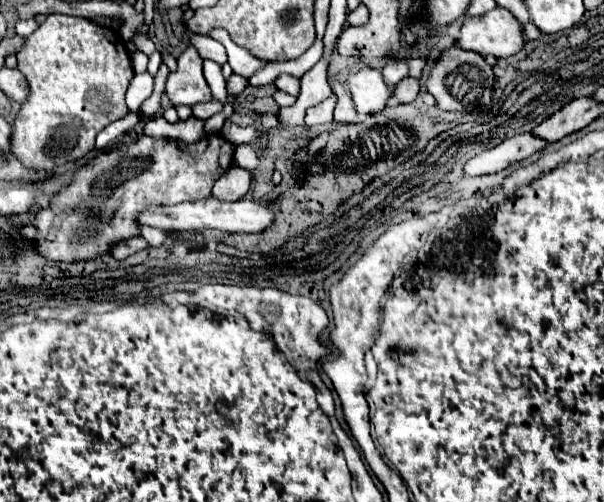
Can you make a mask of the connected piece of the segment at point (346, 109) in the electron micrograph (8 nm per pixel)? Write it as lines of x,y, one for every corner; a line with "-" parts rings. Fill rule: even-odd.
333,81
333,91
335,91
335,95
337,95
335,121
337,121
337,123
349,123
349,121
357,121
357,117
355,117
357,113
355,113
355,107
353,107
353,101
351,101
351,97
349,97
347,89
345,89
341,83

